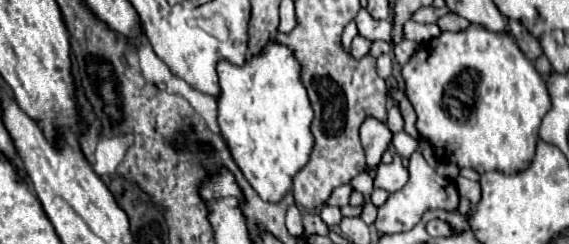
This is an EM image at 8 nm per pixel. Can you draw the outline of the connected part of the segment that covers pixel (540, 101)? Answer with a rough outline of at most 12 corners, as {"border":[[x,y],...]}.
{"border":[[505,34],[403,66],[439,162],[527,170],[551,100]]}

